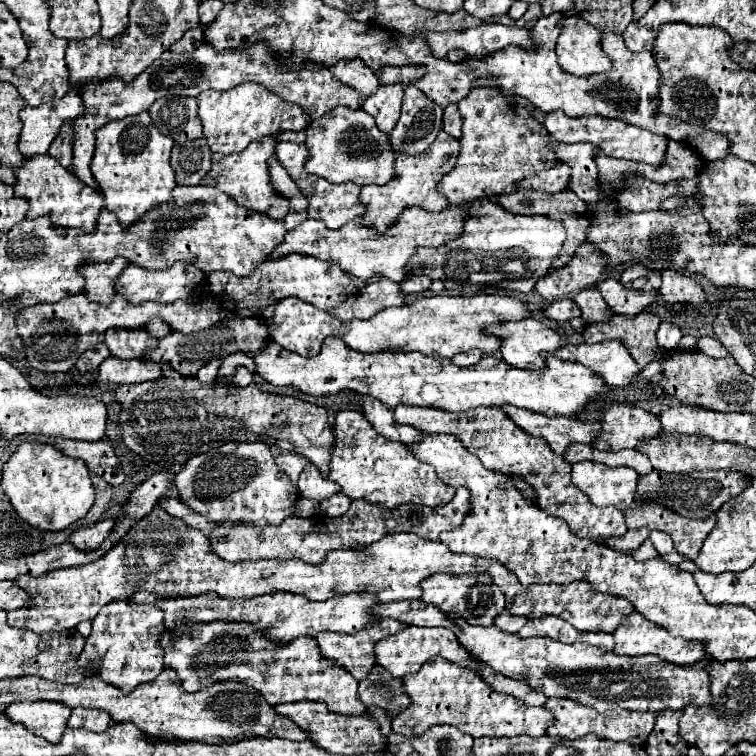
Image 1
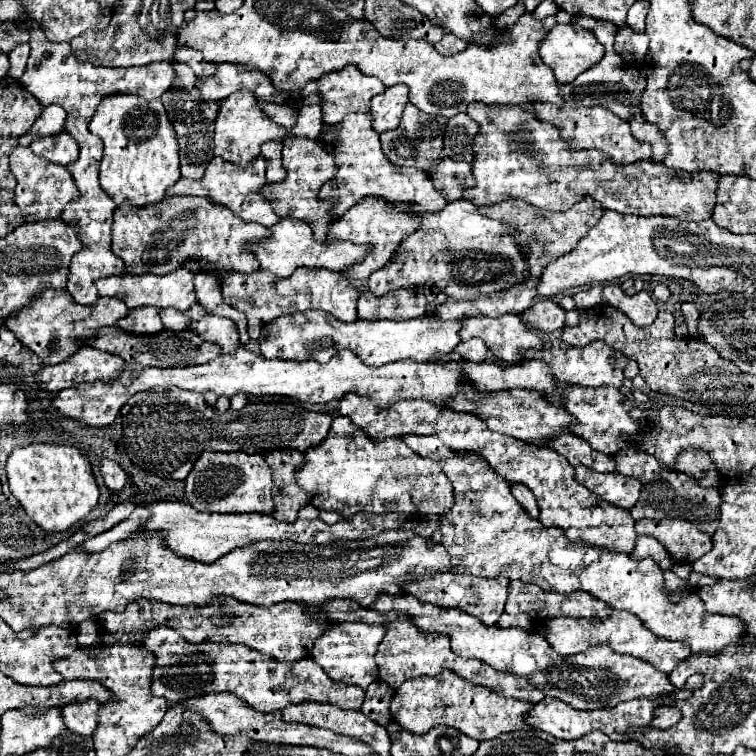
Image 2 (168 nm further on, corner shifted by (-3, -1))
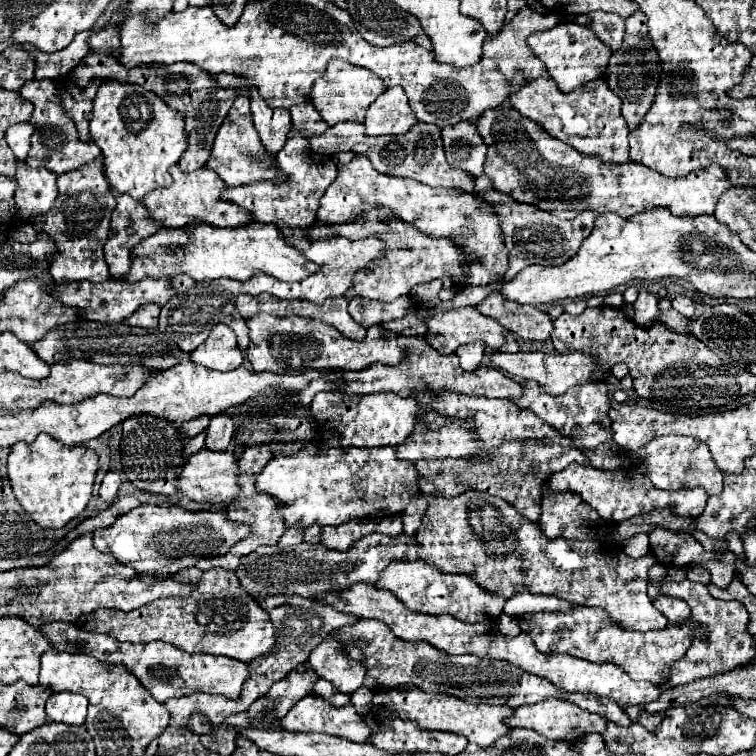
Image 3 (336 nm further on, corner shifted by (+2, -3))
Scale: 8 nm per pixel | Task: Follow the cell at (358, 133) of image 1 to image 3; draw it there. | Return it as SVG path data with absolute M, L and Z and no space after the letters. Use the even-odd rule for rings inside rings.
M356 155L354 161L338 169L336 181L326 189L326 195L320 201L318 221L322 223L340 223L340 221L354 221L360 213L376 207L386 205L394 211L394 215L402 221L412 223L418 231L428 237L448 237L462 249L466 257L474 257L466 267L466 285L490 285L504 279L508 271L508 249L504 245L504 235L498 223L498 217L484 199L458 191L458 189L444 189L444 187L428 187L418 181L386 177L378 173L368 157ZM470 221L470 223L468 223ZM464 225L470 225L472 231L464 233Z

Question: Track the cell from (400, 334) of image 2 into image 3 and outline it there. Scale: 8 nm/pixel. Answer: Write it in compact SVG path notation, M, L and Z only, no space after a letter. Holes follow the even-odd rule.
M258 313L246 319L250 347L246 357L252 365L252 371L262 373L278 373L278 375L300 375L308 369L340 369L340 371L358 371L366 369L374 363L382 365L398 365L402 361L404 351L398 347L398 335L380 329L378 325L370 327L364 341L346 341L338 329L328 327L320 321L302 319L298 315L276 317L268 313Z

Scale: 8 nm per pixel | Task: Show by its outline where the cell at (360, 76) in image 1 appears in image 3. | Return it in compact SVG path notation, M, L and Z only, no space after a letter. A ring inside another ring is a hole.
M330 59L324 75L312 87L310 101L328 125L336 125L336 123L342 123L342 121L362 123L364 113L370 107L370 103L378 95L382 95L384 91L386 91L384 81L376 73L362 69L362 67L356 67L356 65L350 65L348 61L342 61L342 59Z

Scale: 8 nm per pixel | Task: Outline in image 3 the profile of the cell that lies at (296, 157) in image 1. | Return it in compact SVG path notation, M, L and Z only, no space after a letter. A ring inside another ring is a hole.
M288 133L286 145L278 152L276 159L278 159L282 173L288 177L286 183L274 185L270 181L270 183L226 187L220 195L224 201L244 207L254 221L266 223L266 225L276 225L278 229L284 231L284 239L288 245L294 245L298 251L306 251L310 247L310 239L304 233L316 221L320 197L326 193L328 185L336 179L338 167L330 157L314 153L310 149L308 141L298 133Z

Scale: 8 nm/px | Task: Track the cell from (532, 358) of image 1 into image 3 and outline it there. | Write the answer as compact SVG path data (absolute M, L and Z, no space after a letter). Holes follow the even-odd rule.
M462 307L462 309L450 309L450 311L438 311L432 313L430 317L424 319L426 321L426 341L430 347L434 347L440 355L452 355L456 351L458 345L462 343L470 343L470 341L484 341L488 347L496 349L496 351L504 351L504 353L516 353L518 351L518 343L512 339L510 331L506 331L498 321L484 317L482 313L478 313L474 307Z

